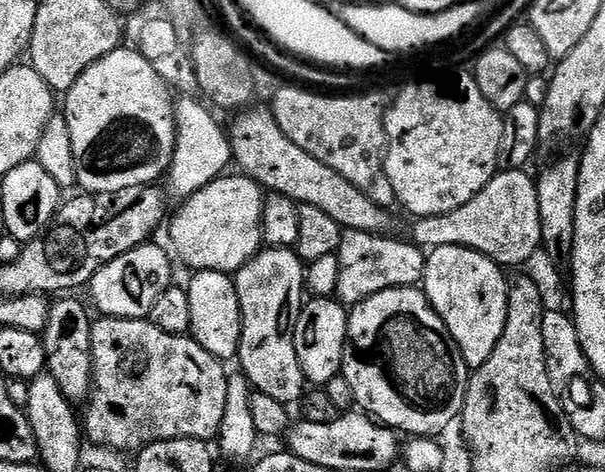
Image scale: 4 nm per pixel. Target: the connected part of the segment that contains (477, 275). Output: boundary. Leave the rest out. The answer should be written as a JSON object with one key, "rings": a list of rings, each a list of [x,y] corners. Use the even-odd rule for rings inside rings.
{"rings":[[[437,246],[424,263],[422,289],[442,316],[469,368],[486,364],[502,340],[508,315],[508,284],[505,271],[492,258],[465,246]]]}

